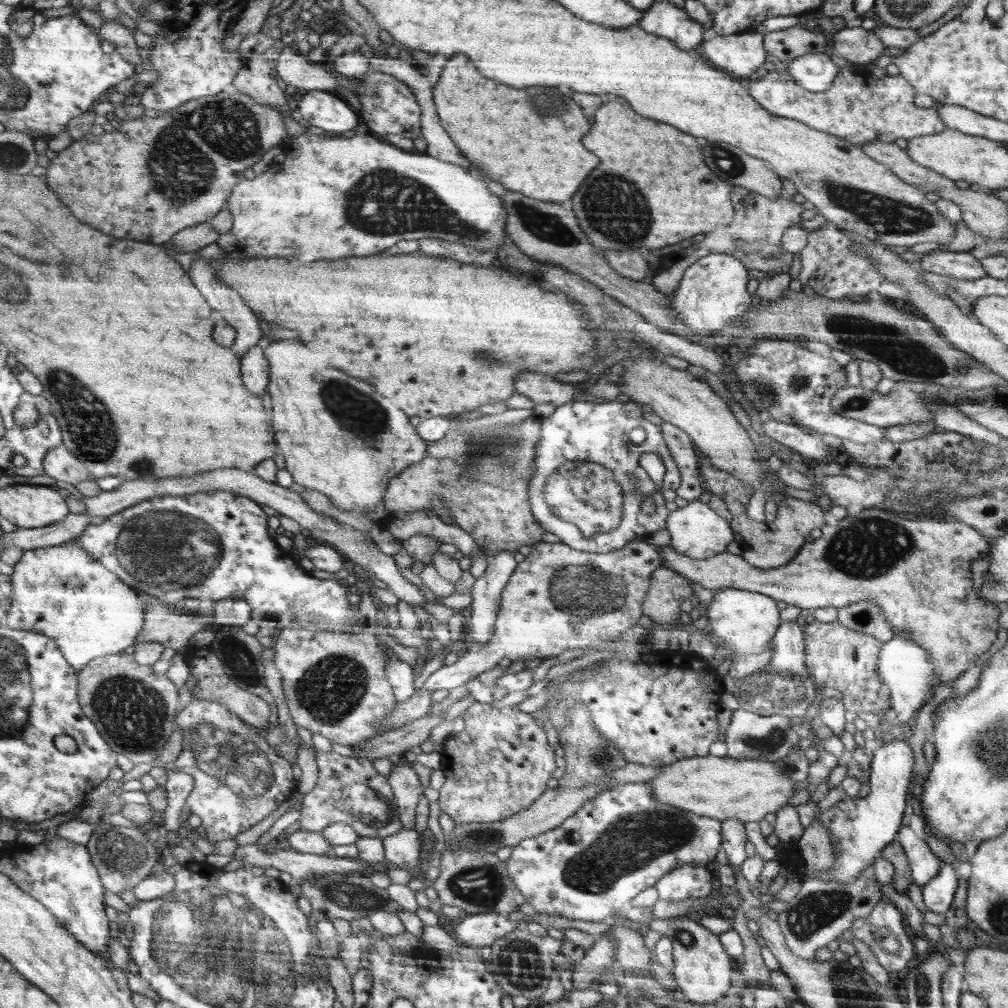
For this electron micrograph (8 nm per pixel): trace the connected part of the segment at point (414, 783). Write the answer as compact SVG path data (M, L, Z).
M398 760L393 764L390 784L393 786L394 796L397 797L398 810L401 813L403 830L415 830L414 816L416 816L416 802L420 800L422 788L418 776L412 772L410 764Z

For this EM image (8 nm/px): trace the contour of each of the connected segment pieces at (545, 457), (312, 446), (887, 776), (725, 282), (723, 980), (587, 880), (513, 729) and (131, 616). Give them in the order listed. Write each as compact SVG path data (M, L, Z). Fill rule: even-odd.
M574 400L556 407L552 415L542 418L542 435L538 439L536 459L537 466L529 480L530 510L546 532L558 536L570 548L582 552L612 552L624 548L634 538L666 528L666 517L670 512L660 490L676 491L681 484L681 474L664 442L660 425L655 425L642 416L641 404L637 401L598 403ZM633 427L642 427L646 432L646 439L640 444L632 443L628 437ZM644 452L654 452L663 460L666 472L662 488L658 488L640 466L639 458ZM648 496L653 498L655 504L655 512L652 514L641 510L641 504Z
M300 340L263 343L263 353L270 364L268 388L276 434L274 441L284 456L285 468L292 475L294 484L322 492L340 509L357 508L368 514L382 506L389 481L428 454L428 444L418 436L409 416L389 397L382 396L374 385L334 367L323 352L312 352Z
M886 739L881 742L881 747L873 752L869 776L870 792L866 797L840 801L826 812L822 812L811 798L796 807L800 825L804 829L813 822L820 822L828 831L835 854L834 863L829 869L832 872L830 880L836 880L840 884L855 882L861 876L862 870L873 866L882 848L894 840L902 824L906 808L906 788L910 784L912 770L915 770L912 750L900 739Z
M723 253L706 255L686 268L678 289L669 295L672 312L694 335L708 337L722 328L730 328L732 320L744 316L750 308L746 290L748 270L737 257Z
M688 916L672 917L664 920L652 919L649 928L672 939L673 969L679 997L692 1003L708 1004L718 1001L730 988L732 960L726 954L719 935L713 934L701 925L697 918Z
M648 782L613 785L586 801L582 808L553 831L522 839L512 847L506 870L526 902L540 914L570 920L600 922L611 920L632 898L658 883L668 872L680 866L706 866L720 850L720 820L693 814L684 808L662 804L654 798Z
M474 702L467 710L464 715L461 716L464 719L464 730L460 734L450 735L441 746L442 762L440 770L444 772L446 781L443 786L439 789L439 799L437 800L440 805L440 810L447 816L449 816L456 825L458 824L470 824L470 823L494 823L505 820L508 816L513 816L518 812L525 811L528 807L532 806L536 802L536 798L541 798L548 790L546 782L548 778L552 776L554 772L554 752L550 748L550 742L546 740L546 732L543 728L536 726L535 718L532 718L532 714L526 714L526 712L520 712L516 706L506 708L492 708L490 704L484 704L480 702Z
M77 539L58 546L26 551L15 566L11 584L14 593L11 609L5 617L6 623L16 630L32 630L55 638L76 672L82 672L98 657L118 654L138 644L136 638L144 629L148 598L142 598L142 594L123 581L118 573L90 556Z

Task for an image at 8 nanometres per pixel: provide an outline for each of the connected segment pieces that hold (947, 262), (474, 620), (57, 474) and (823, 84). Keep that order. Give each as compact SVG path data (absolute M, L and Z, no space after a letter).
M934 250L923 254L918 265L925 272L955 280L974 281L987 276L987 271L969 252Z
M500 551L491 557L488 569L472 586L469 630L467 637L476 643L486 643L494 635L502 590L517 567L518 562L510 551Z
M65 444L50 451L46 457L45 468L50 477L74 486L93 478L93 474L90 474L90 469L86 464L82 460L78 460L78 456L74 452L70 452Z
M826 53L806 54L785 64L790 78L810 92L828 90L839 71L839 67Z

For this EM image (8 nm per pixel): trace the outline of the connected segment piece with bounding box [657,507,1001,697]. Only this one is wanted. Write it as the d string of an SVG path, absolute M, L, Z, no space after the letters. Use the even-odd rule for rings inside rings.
M872 507L861 511L857 516L846 516L839 521L831 520L821 528L822 536L813 542L804 543L798 554L788 563L771 569L754 567L740 555L730 552L694 560L684 554L674 552L670 544L657 546L658 556L668 569L682 577L701 584L712 590L738 589L750 592L765 593L774 600L786 602L790 606L803 608L844 608L848 604L856 604L862 600L870 600L878 606L894 635L906 632L920 648L930 654L934 666L930 697L934 697L936 689L943 684L958 679L966 669L975 666L978 657L987 652L994 644L1000 624L1001 605L982 599L974 591L970 566L974 560L980 560L989 554L992 542L977 529L957 520L932 520L918 518L910 520L908 516Z

